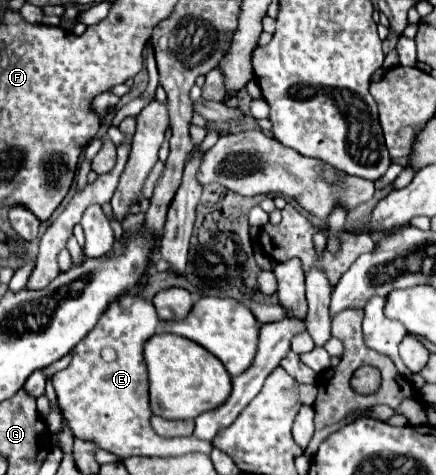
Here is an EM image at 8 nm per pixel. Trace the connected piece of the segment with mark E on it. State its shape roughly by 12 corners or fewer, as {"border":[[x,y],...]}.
{"border":[[116,300],[54,374],[76,438],[120,458],[212,452],[150,426],[154,304]]}

